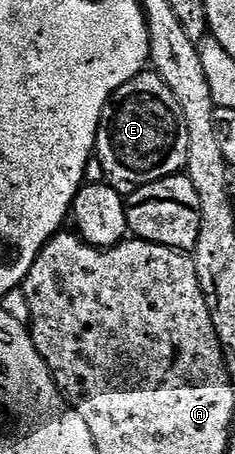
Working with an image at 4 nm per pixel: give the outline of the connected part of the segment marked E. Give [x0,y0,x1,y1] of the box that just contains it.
[95,71,187,195]

